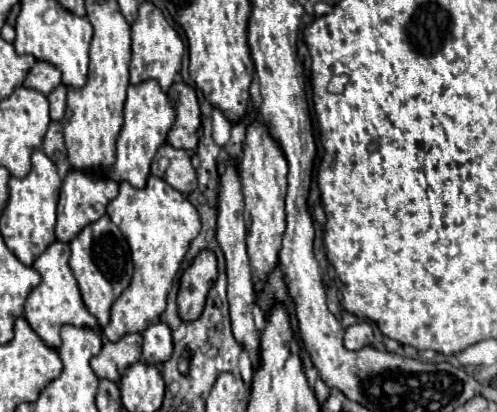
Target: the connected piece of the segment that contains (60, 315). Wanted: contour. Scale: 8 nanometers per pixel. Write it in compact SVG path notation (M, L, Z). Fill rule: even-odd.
M52 243L32 265L40 275L42 275L42 283L28 295L26 305L24 305L24 319L28 321L28 325L36 331L36 335L52 349L60 347L60 327L62 325L76 325L76 327L90 327L90 329L98 329L98 321L96 317L92 317L80 297L76 279L68 267L68 259L70 259L70 249L66 243Z

